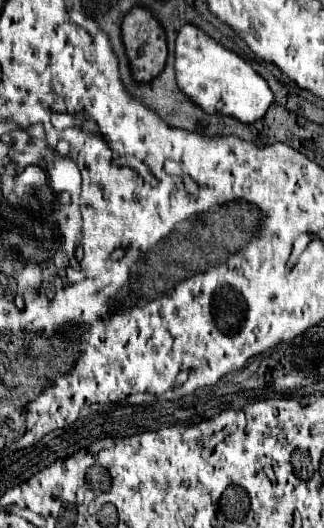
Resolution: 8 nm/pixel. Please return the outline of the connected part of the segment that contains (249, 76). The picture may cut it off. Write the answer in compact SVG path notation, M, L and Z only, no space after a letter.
M184 25L176 37L174 71L178 89L206 113L220 113L242 123L256 123L272 105L268 83L236 53L220 47L194 25Z

